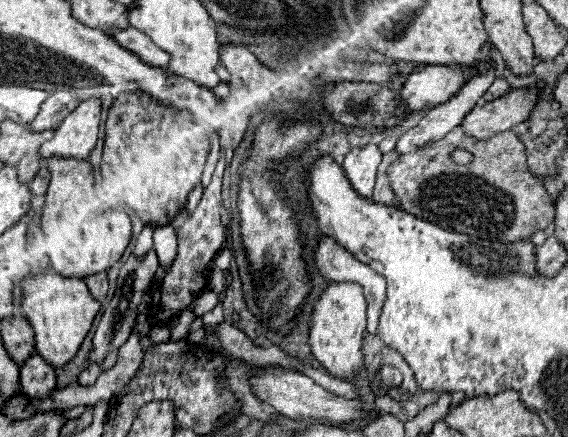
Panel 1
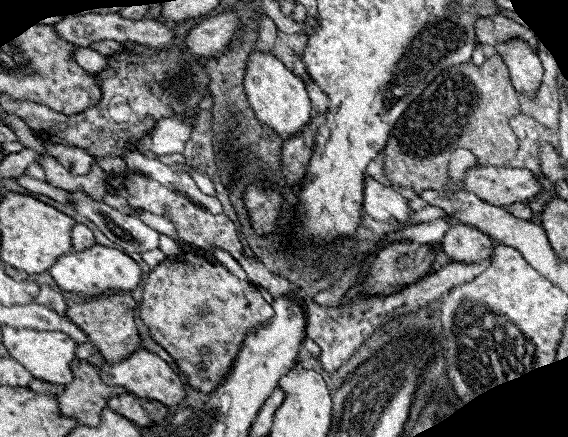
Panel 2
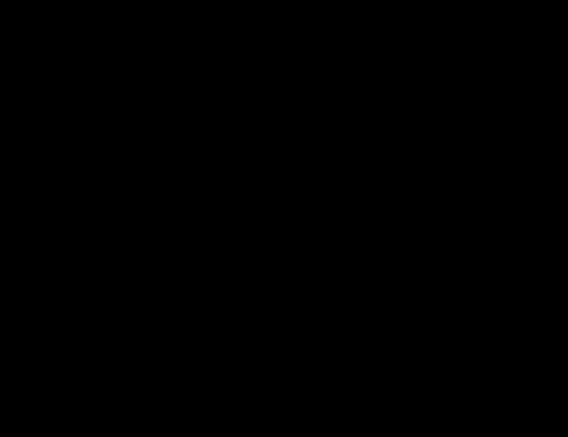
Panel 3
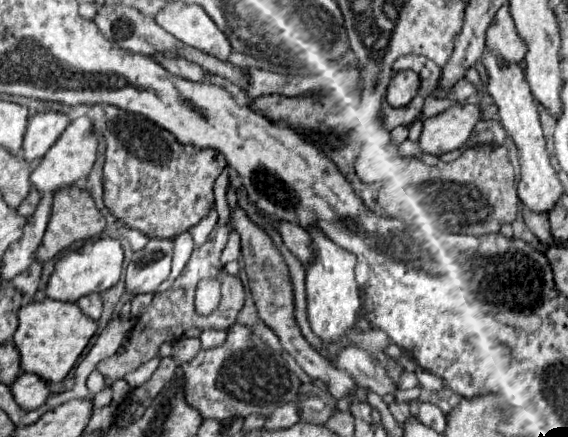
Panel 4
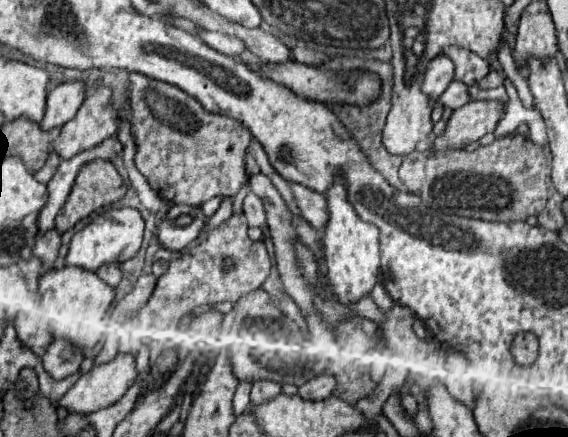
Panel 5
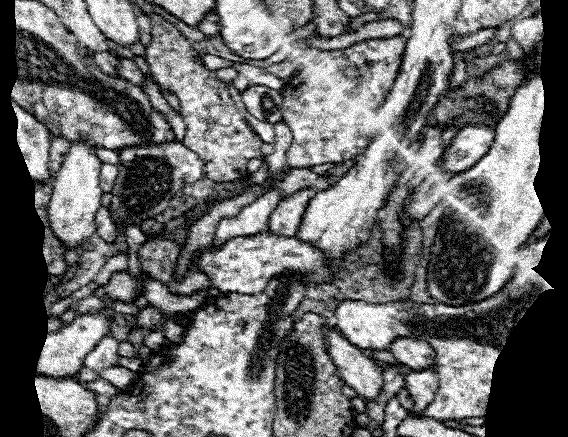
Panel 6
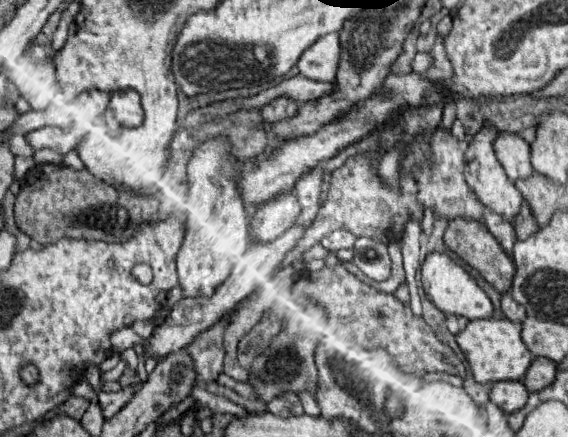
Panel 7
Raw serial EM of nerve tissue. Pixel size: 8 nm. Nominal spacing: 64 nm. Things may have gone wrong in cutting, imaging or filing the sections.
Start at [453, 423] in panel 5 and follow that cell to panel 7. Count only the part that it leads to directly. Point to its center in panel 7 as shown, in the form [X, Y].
[173, 377]

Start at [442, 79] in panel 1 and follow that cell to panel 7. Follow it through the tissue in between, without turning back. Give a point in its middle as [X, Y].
[124, 102]

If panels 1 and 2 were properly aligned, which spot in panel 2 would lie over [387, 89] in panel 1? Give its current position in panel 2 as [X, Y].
[437, 262]

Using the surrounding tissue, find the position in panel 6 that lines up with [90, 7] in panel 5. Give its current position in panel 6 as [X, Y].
[466, 2]

